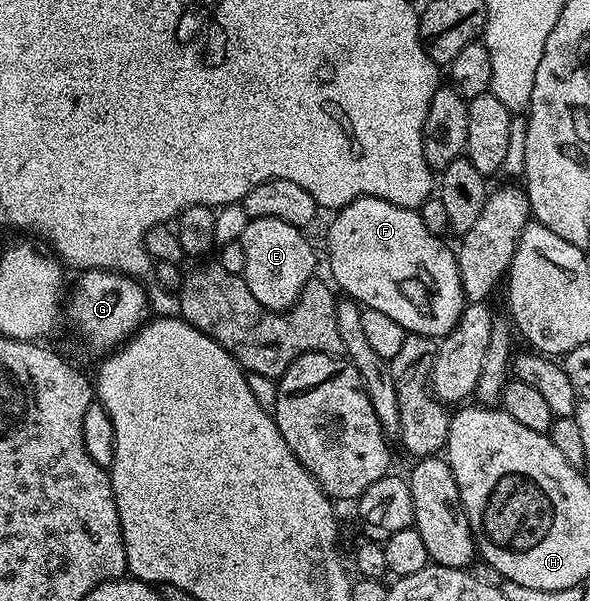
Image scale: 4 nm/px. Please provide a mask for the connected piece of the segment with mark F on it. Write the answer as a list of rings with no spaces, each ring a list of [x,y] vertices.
[[[358,197],[356,201],[350,201],[348,205],[344,205],[332,217],[335,218],[332,219],[331,226],[327,229],[327,265],[331,268],[332,277],[330,277],[330,280],[340,290],[343,288],[347,292],[344,294],[350,300],[358,301],[363,309],[381,311],[383,314],[389,315],[389,319],[397,319],[397,323],[401,323],[401,327],[411,335],[442,339],[447,336],[449,331],[453,331],[453,327],[459,322],[459,316],[462,315],[465,308],[465,298],[461,287],[461,279],[459,278],[459,258],[456,250],[452,246],[450,249],[446,245],[448,242],[444,238],[433,235],[433,231],[429,231],[429,227],[425,227],[425,223],[421,223],[421,215],[416,210],[397,207],[397,203],[389,203],[385,199]]]

